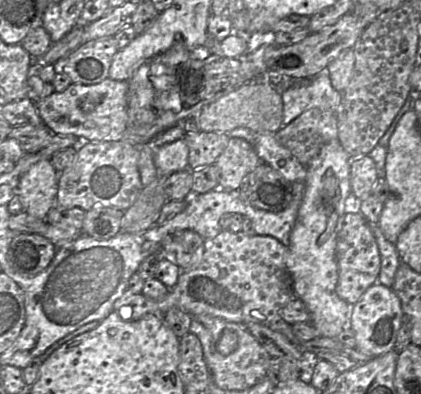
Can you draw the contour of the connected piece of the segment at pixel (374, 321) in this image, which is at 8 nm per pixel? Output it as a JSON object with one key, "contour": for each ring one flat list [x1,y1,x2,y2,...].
{"contour":[[379,282,371,285,350,310,350,327,353,329,357,349,375,358,394,349,398,332,403,324,401,301,395,291]]}

